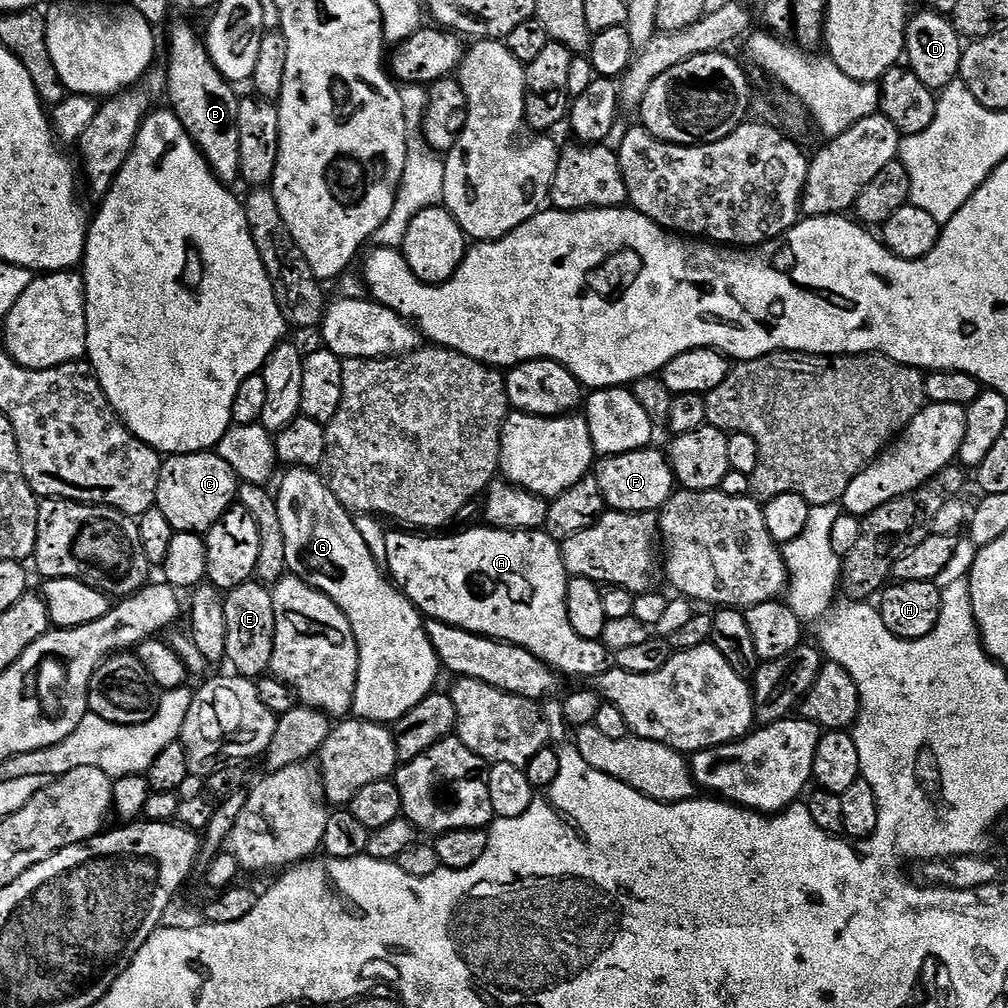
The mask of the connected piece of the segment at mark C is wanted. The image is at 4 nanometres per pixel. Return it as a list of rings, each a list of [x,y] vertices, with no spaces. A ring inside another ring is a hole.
[[[215,451],[190,452],[187,454],[172,454],[163,461],[160,473],[160,495],[158,510],[168,519],[173,533],[194,532],[207,533],[222,517],[237,503],[238,477],[234,469],[227,464],[225,457]]]

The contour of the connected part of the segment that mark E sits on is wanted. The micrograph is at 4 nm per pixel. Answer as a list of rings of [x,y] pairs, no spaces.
[[[249,582],[231,589],[223,601],[226,624],[227,663],[232,663],[244,678],[260,676],[272,666],[276,649],[276,615],[271,591],[263,583]]]

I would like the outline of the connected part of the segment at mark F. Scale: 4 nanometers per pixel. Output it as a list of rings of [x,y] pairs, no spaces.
[[[652,446],[640,448],[635,452],[619,453],[599,461],[594,475],[598,486],[604,495],[605,505],[613,512],[651,512],[659,513],[667,504],[674,491],[674,471],[669,457],[660,452],[655,452]]]

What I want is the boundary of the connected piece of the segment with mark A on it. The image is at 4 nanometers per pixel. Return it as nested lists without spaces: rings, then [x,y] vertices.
[[[483,526],[484,528],[472,528],[469,532],[460,532],[457,536],[440,536],[444,534],[436,534],[433,540],[423,540],[423,535],[408,534],[412,536],[403,536],[400,532],[387,533],[388,541],[386,542],[386,561],[387,571],[390,573],[391,579],[397,588],[401,589],[405,596],[420,609],[425,617],[435,618],[444,624],[452,625],[454,628],[463,628],[467,632],[473,632],[480,637],[487,637],[490,640],[507,642],[515,645],[517,648],[524,648],[528,652],[532,652],[543,664],[547,664],[551,669],[555,669],[557,673],[568,676],[593,676],[599,678],[609,671],[610,653],[604,647],[600,640],[587,640],[582,638],[574,630],[574,626],[568,617],[568,585],[570,577],[568,571],[564,568],[564,558],[562,548],[557,541],[553,540],[544,530],[501,530],[491,526]]]

